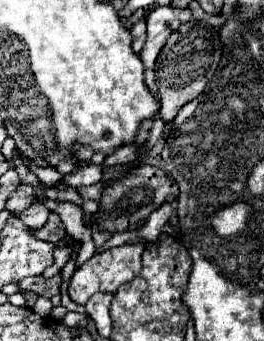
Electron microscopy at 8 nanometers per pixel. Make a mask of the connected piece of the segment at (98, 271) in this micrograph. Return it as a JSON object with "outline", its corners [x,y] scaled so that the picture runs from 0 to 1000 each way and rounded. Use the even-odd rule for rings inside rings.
{"outline":[[[504,710],[504,716],[443,721],[443,727],[420,727],[420,733],[398,733],[398,739],[345,751],[307,786],[284,792],[277,815],[261,821],[269,880],[292,891],[322,891],[360,856],[443,856],[443,845],[458,833],[504,821],[504,809],[519,809],[519,798],[534,798],[542,733],[549,733],[542,710]]]}

